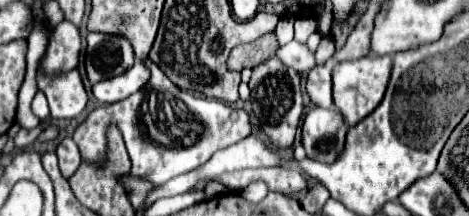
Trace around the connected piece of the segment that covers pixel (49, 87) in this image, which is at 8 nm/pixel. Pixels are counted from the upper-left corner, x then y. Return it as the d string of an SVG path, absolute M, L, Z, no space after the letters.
M38 68L36 84L38 90L46 94L54 118L76 118L86 108L88 98L78 70L68 70L68 74L60 74L60 78L44 78Z

